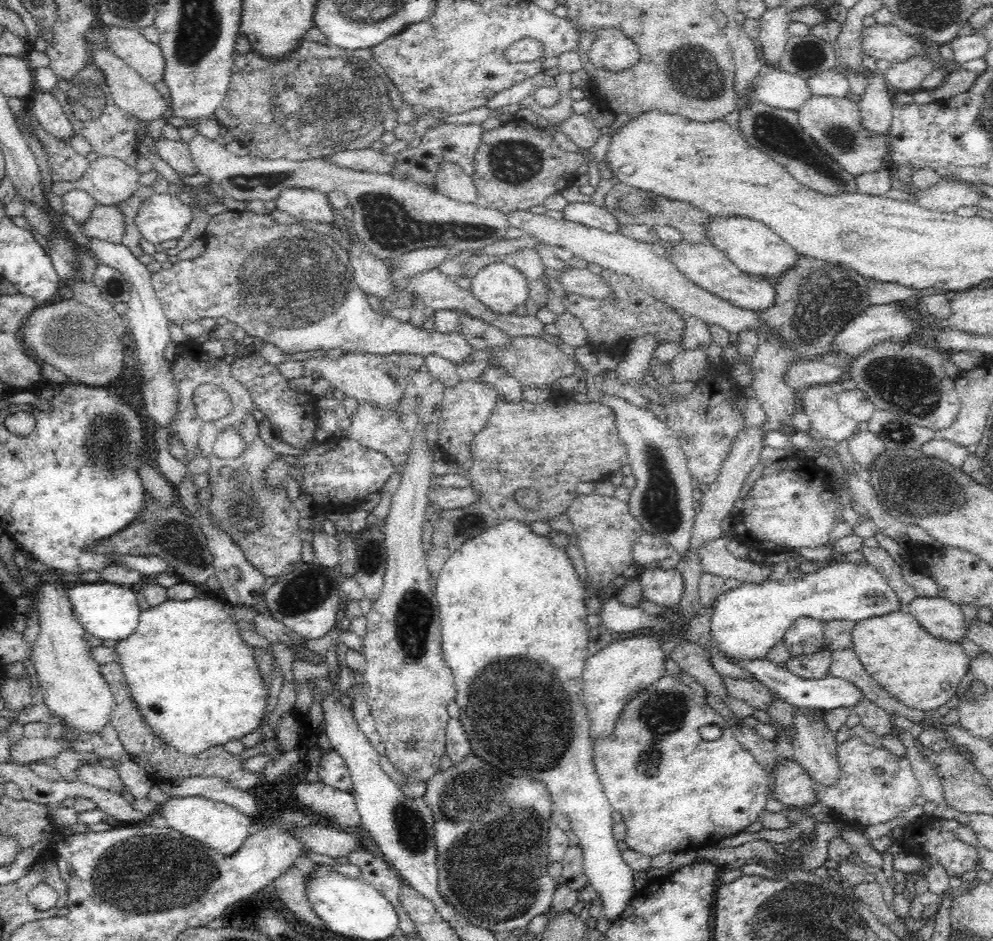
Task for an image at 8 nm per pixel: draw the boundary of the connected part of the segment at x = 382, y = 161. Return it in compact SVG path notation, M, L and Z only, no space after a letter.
M368 148L343 150L325 156L324 160L334 162L344 168L366 172L394 174L397 164L395 155Z

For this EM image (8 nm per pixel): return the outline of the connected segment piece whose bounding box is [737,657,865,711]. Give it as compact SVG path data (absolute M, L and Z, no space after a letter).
M766 657L756 660L742 659L737 662L737 665L750 672L757 681L767 686L774 694L777 694L779 698L793 707L806 707L826 711L840 707L852 709L855 704L858 704L865 697L865 694L849 680L830 675L810 680L800 678L800 676L792 674L787 668L778 667Z

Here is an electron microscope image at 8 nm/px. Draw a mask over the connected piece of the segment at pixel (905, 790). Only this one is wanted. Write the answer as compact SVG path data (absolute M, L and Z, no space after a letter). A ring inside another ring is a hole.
M860 737L848 738L837 746L840 780L833 786L814 782L816 799L829 808L835 819L846 819L846 824L862 827L876 826L903 816L922 795L922 786L912 770L908 758L895 755L884 747L878 748ZM875 770L882 770L880 774Z

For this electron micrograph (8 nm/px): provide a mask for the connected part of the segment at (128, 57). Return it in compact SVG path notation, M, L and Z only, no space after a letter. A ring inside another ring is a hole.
M105 26L105 44L131 66L141 79L156 84L164 76L165 60L159 44L149 42L140 29Z

